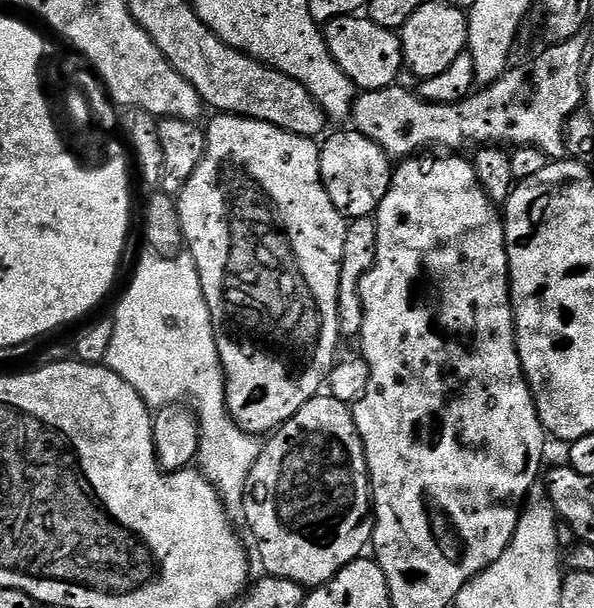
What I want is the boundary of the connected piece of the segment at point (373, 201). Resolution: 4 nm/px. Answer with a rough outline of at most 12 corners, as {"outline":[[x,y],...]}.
{"outline":[[354,128],[319,148],[321,180],[344,218],[385,200],[392,159]]}

